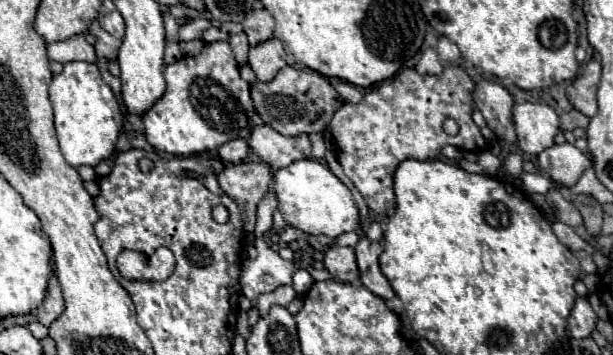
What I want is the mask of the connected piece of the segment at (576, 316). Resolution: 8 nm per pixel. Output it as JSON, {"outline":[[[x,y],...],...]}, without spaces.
{"outline":[[[578,296],[576,298],[576,306],[568,318],[568,328],[570,328],[570,334],[574,338],[588,338],[590,332],[594,330],[596,326],[596,312],[592,310],[588,298],[584,296]]]}

